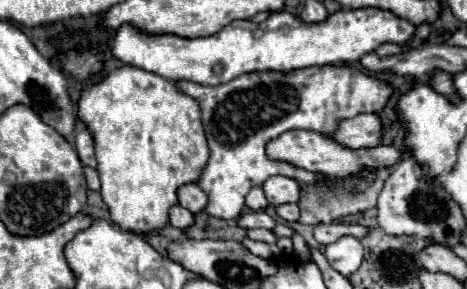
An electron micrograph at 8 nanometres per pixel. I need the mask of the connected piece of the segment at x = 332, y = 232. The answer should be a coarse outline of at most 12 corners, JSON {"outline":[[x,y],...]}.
{"outline":[[344,223],[314,227],[314,239],[322,245],[344,235],[362,239],[368,229]]}

